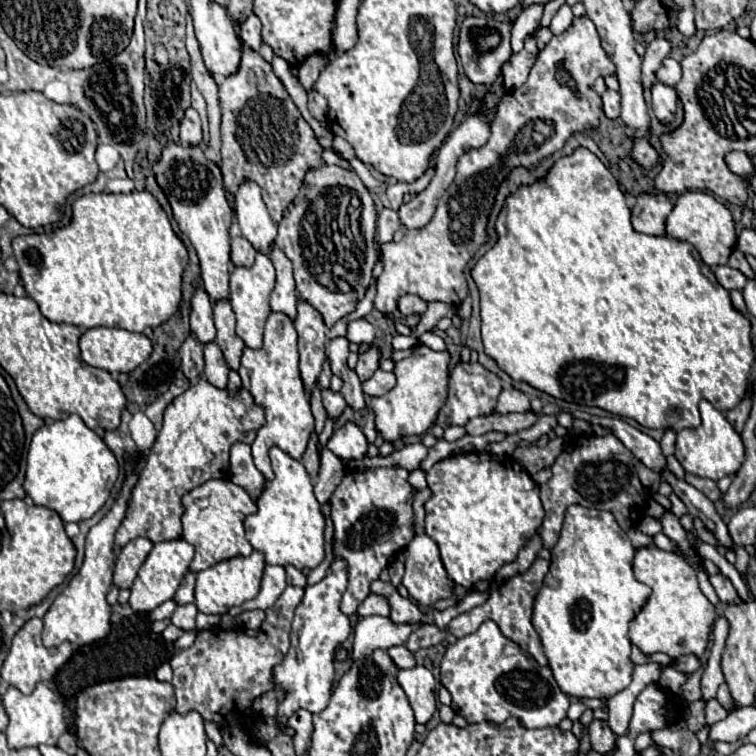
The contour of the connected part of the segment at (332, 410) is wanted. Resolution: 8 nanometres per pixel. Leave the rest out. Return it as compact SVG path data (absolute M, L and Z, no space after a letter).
M330 389L322 393L322 403L324 403L324 409L332 421L338 421L346 409L346 401L340 397L340 393L334 393Z

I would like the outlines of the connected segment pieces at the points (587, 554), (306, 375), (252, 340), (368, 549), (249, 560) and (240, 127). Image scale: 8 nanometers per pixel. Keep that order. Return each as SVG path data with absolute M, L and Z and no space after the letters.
M572 505L566 511L564 529L558 543L552 549L552 565L544 577L544 585L536 595L532 625L542 639L548 665L558 681L560 689L576 699L610 699L618 691L626 689L632 679L634 663L630 659L632 643L628 639L628 627L634 617L646 605L652 589L640 583L632 573L634 549L626 533L618 527L616 519L608 511L584 509Z
M298 301L298 317L294 321L298 333L298 353L300 353L300 375L304 381L304 389L310 393L316 385L316 379L322 371L322 363L326 359L326 331L320 313L312 309L312 305L304 305Z
M258 253L256 261L250 269L244 267L236 267L230 275L230 305L236 313L236 333L238 337L244 341L246 347L250 349L262 349L262 339L264 339L264 325L268 315L272 313L270 305L268 305L268 297L274 289L276 283L276 275L274 275L274 265L272 261Z
M366 469L366 471L352 471L346 473L342 483L336 487L336 491L330 497L332 507L332 521L334 521L334 553L346 559L348 563L348 589L342 597L342 613L354 615L358 605L368 597L370 583L378 579L380 571L388 565L394 553L402 551L414 537L414 503L416 489L408 483L408 471L406 469Z
M254 551L248 557L234 557L200 571L196 577L196 601L194 601L198 611L206 615L224 615L228 609L254 599L260 591L264 565L266 565L264 555L260 551Z
M242 49L242 63L236 75L228 77L220 89L220 109L222 109L222 177L224 177L224 191L228 201L234 201L238 187L246 181L258 183L262 189L262 197L266 209L274 223L280 223L284 209L296 199L300 187L304 185L304 177L312 169L320 169L324 165L322 151L324 147L318 143L310 125L302 119L300 111L292 103L290 95L286 93L280 79L274 75L270 63L266 63L260 53L252 53L252 49Z

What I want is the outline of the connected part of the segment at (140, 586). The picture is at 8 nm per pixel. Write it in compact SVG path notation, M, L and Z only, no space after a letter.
M172 539L172 541L162 541L162 543L154 543L150 555L146 557L144 565L140 567L134 585L130 587L130 607L138 613L148 613L152 609L156 609L158 605L162 605L164 601L172 599L180 587L180 581L184 579L190 563L194 559L194 549L190 543L186 543L184 539Z

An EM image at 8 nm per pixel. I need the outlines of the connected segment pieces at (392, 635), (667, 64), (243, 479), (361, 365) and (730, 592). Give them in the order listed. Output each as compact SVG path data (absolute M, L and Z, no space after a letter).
M360 617L354 625L352 661L370 655L374 649L390 649L392 645L404 645L416 625L396 625L386 617Z
M666 57L664 63L662 63L662 67L656 73L656 79L658 81L664 81L666 85L672 85L674 87L678 83L680 75L682 75L680 73L680 63L676 59L672 59L672 57Z
M234 443L230 449L230 481L240 485L252 501L258 501L264 491L264 477L254 467L248 443Z
M372 345L366 353L362 353L358 357L358 365L356 365L356 373L360 377L360 381L364 383L368 377L372 377L372 373L378 369L378 361L380 361L380 351Z
M722 573L710 575L710 583L712 583L714 591L718 593L720 601L724 601L724 603L732 603L732 601L738 597L738 593L736 593L734 585L732 585L732 583L730 583L730 579L728 579L728 577L724 577Z

